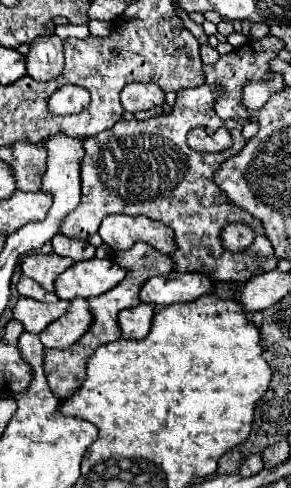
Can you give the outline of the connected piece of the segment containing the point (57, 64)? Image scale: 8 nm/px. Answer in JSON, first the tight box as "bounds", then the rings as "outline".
{"bounds":[27,34,63,80],"outline":[[[55,34],[39,36],[27,54],[27,74],[33,80],[51,80],[63,72],[63,40]]]}

